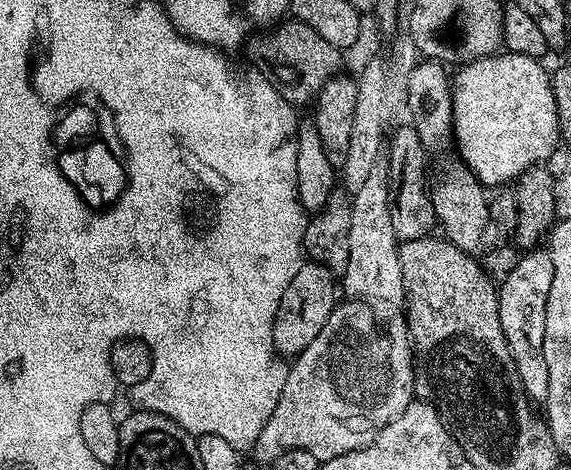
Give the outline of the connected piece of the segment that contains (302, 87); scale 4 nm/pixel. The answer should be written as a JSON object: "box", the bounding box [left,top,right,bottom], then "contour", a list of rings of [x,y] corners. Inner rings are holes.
{"box":[245,19,343,107],"contour":[[[293,19],[275,24],[269,32],[255,32],[245,42],[245,49],[254,64],[251,66],[265,71],[280,91],[280,95],[284,95],[284,99],[288,99],[288,103],[295,107],[303,107],[302,105],[308,104],[309,101],[311,104],[317,98],[322,85],[330,77],[339,76],[343,72],[343,50],[332,47],[328,39],[320,39],[320,35],[316,35],[316,31],[308,27],[308,23]]]}

